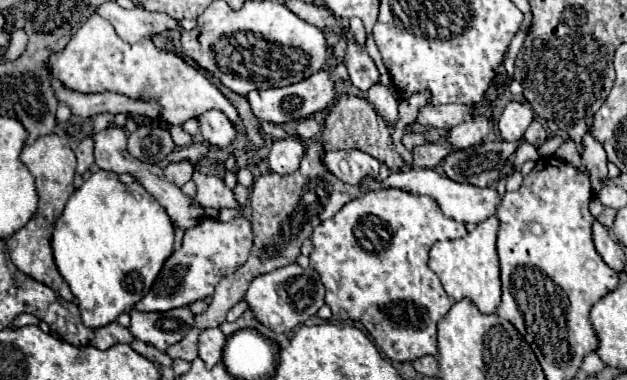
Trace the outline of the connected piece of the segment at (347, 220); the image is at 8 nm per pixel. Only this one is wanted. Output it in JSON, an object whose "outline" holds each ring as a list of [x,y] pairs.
{"outline":[[[382,188],[376,192],[364,192],[360,198],[348,202],[330,220],[324,220],[314,228],[314,252],[310,254],[310,266],[318,270],[320,280],[326,286],[326,304],[332,310],[334,322],[360,322],[390,360],[414,362],[426,354],[438,354],[436,324],[454,304],[442,288],[438,276],[430,270],[428,252],[438,240],[462,236],[466,236],[464,224],[446,218],[436,200],[430,196],[412,196],[400,188]]]}

